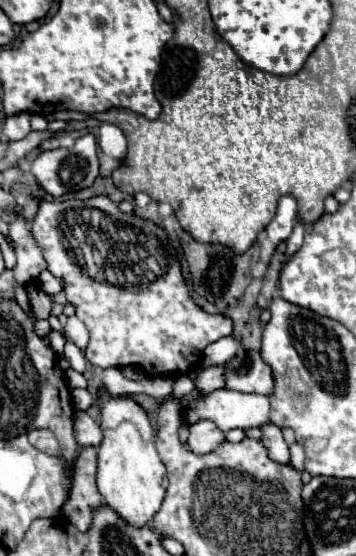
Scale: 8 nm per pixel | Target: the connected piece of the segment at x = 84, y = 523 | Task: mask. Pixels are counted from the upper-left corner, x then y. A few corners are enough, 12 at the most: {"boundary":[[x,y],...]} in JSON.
{"boundary":[[97,450],[75,460],[73,488],[63,508],[81,532],[103,504],[95,486]]}

